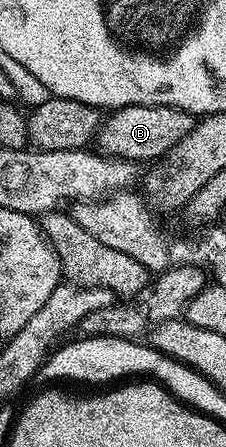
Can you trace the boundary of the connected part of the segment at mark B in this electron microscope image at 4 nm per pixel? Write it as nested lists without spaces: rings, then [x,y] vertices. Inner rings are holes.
[[[128,105],[114,109],[102,120],[95,138],[96,152],[102,157],[118,157],[124,161],[142,163],[164,158],[192,131],[194,114],[179,107],[162,105]]]

